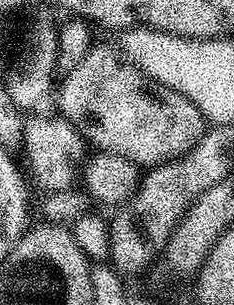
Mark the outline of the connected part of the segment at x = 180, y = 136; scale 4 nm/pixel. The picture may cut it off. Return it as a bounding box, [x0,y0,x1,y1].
[55,45,206,169]

